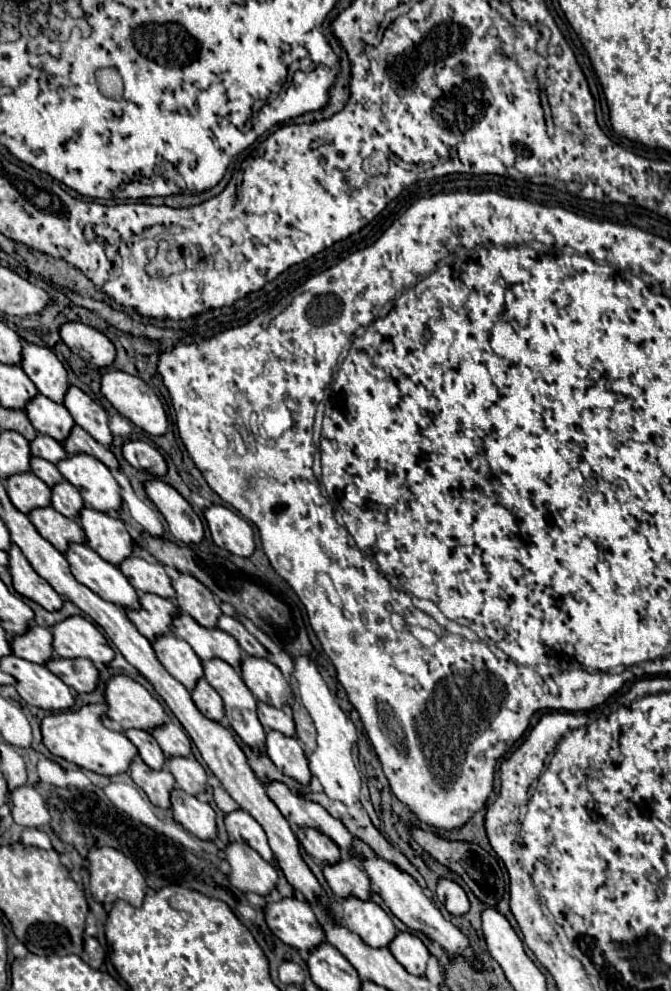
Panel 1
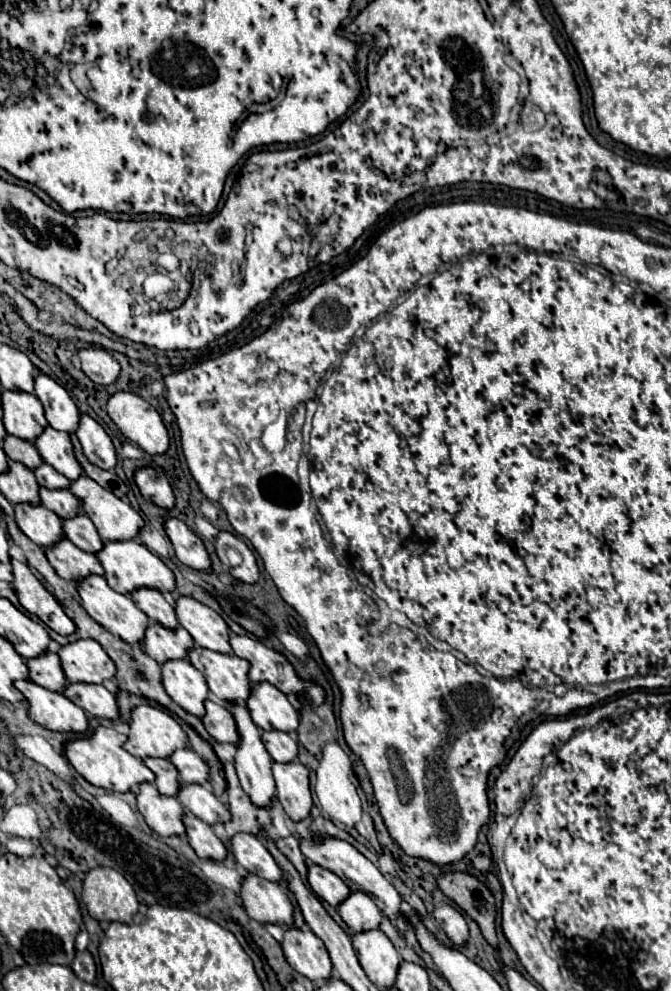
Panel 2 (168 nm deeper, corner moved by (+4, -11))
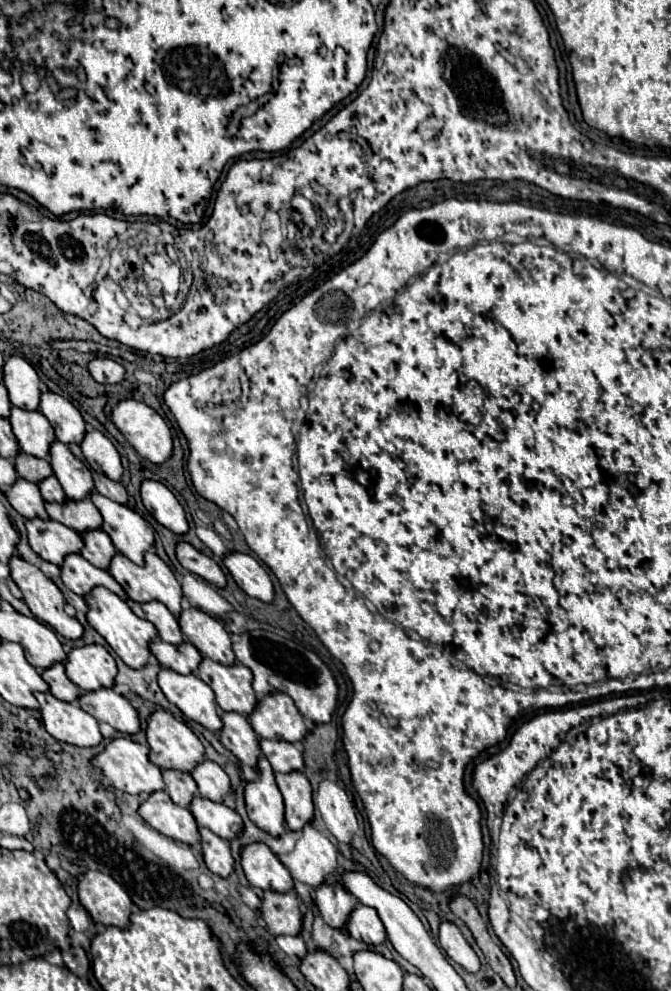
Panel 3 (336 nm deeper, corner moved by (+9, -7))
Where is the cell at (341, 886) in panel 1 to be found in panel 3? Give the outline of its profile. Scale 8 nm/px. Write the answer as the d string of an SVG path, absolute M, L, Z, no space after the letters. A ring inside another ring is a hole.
M360 905L356 907L346 923L346 931L368 945L378 945L386 939L386 931L382 927L382 921L378 919L378 913L372 907Z

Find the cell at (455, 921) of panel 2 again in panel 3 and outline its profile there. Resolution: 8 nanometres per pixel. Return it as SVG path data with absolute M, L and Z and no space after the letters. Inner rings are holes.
M444 921L440 925L440 937L438 939L440 939L444 953L448 957L452 957L456 963L460 963L466 971L474 973L480 969L480 961L478 961L476 953L472 951L472 947L466 943L460 929L452 921Z

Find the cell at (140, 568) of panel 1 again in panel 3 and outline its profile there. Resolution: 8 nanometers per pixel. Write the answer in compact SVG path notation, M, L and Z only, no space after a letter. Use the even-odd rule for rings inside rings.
M158 601L130 603L130 607L138 617L148 619L158 629L158 635L162 641L168 641L172 645L180 645L184 641L176 617L168 611L168 607L164 603L158 603Z

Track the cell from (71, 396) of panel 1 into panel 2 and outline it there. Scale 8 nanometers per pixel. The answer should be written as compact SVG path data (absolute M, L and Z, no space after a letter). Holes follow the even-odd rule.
M81 415L81 421L79 421L79 427L77 427L75 435L83 445L85 457L93 465L97 465L97 467L101 467L105 471L109 471L109 469L113 469L117 465L117 453L115 453L111 437L89 415Z

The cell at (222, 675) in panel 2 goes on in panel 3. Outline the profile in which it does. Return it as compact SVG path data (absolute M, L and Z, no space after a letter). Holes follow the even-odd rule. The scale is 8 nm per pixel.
M204 657L198 665L198 675L212 687L216 703L224 711L248 715L254 709L256 693L252 689L252 671L246 665L222 665Z

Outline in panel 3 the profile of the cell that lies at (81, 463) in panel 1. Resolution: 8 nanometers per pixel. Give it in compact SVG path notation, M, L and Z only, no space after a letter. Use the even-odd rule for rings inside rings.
M92 491L90 501L98 507L102 515L102 531L106 531L122 555L126 555L136 565L144 565L144 553L154 545L152 527L130 507L114 503L112 499Z

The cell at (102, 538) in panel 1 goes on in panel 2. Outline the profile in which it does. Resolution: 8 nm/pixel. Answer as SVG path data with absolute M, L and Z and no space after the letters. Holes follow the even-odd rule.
M115 541L115 543L105 543L105 547L97 553L97 559L101 561L103 569L105 569L105 579L109 583L109 587L117 593L133 593L135 589L141 587L149 587L149 589L157 589L161 593L171 593L175 589L175 575L173 571L157 557L153 555L143 543L139 541Z

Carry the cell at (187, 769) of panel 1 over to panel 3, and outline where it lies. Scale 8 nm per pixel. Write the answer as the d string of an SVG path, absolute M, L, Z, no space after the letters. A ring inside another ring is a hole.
M194 795L188 809L200 827L208 827L222 839L234 839L242 831L240 815L224 803L214 803L206 797Z

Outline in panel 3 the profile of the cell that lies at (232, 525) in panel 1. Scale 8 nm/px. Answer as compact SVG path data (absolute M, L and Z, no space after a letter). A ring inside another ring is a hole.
M232 551L224 557L224 565L232 573L234 581L242 591L246 591L250 597L256 597L260 601L266 601L266 603L272 601L274 597L272 581L264 571L264 567L254 557Z

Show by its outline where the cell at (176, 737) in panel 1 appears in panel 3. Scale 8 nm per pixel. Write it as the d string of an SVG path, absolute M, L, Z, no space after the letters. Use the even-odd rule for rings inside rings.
M202 759L202 763L198 763L194 767L194 771L190 771L192 779L198 785L198 791L202 797L208 797L212 801L222 803L224 795L230 793L230 781L228 775L222 771L220 765L216 765L210 759Z

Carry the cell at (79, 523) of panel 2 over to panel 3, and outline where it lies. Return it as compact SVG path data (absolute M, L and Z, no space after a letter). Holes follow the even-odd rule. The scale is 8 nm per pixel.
M102 529L84 531L80 537L84 543L80 549L80 555L84 559L88 559L92 565L96 565L100 569L108 569L110 559L116 555L116 549L114 549L110 537Z

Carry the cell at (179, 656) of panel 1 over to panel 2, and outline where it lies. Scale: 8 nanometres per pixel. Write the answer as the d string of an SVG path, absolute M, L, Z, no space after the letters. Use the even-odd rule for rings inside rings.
M167 661L161 665L163 687L167 695L187 713L195 717L205 715L205 699L209 687L205 677L189 661Z

